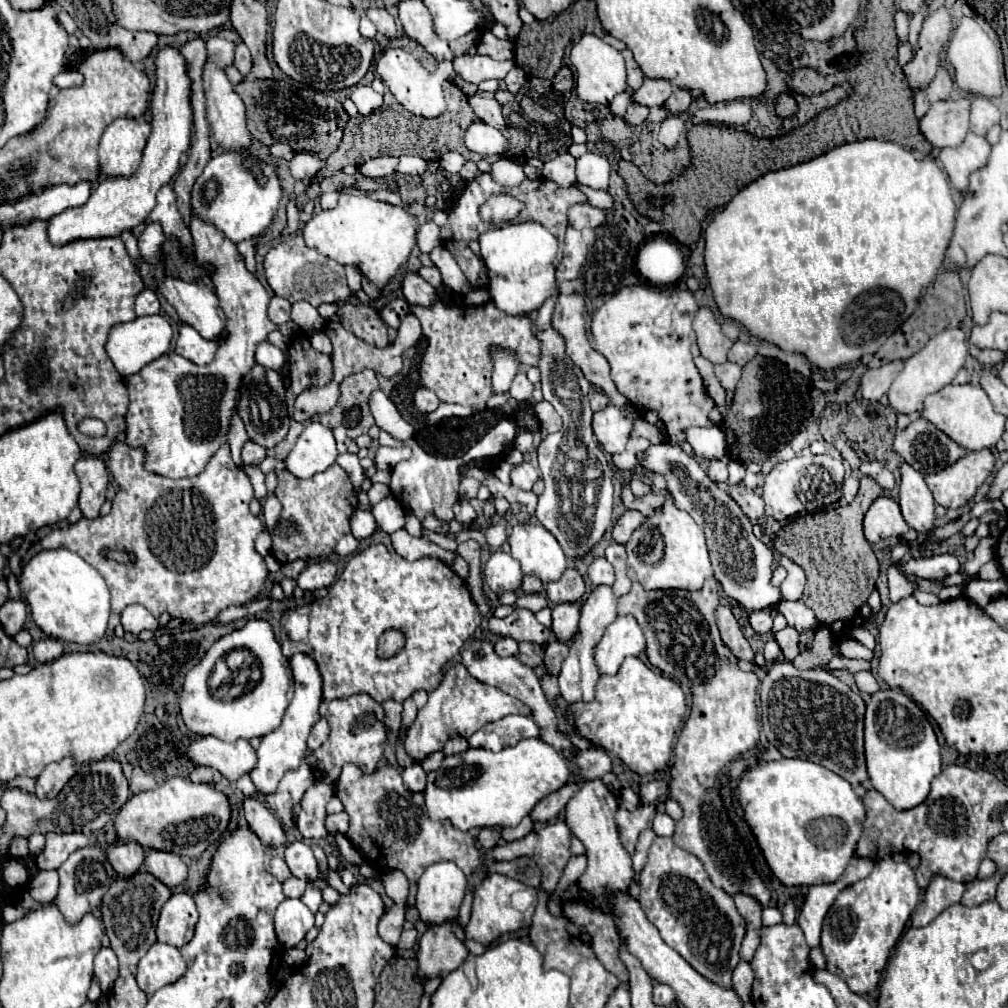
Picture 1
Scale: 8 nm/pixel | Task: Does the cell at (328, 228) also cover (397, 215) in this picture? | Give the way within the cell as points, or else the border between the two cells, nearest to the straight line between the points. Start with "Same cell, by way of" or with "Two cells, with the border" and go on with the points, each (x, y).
Same cell, by way of (370, 232)

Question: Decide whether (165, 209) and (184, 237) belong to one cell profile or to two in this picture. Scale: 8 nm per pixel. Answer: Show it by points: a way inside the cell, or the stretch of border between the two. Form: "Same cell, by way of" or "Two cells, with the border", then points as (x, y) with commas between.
Same cell, by way of (172, 226)

